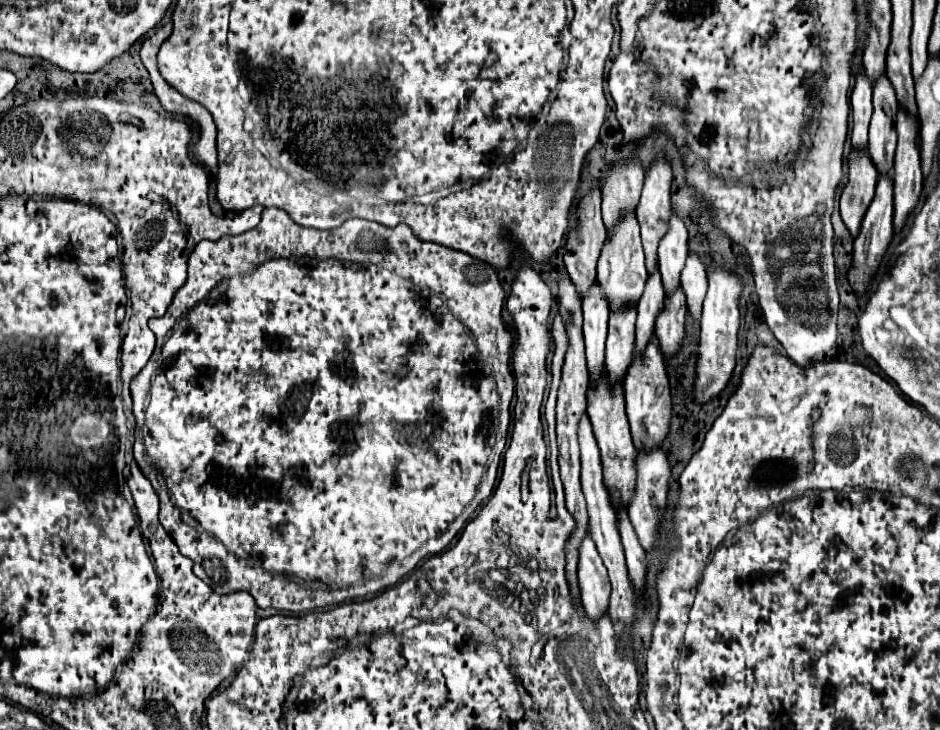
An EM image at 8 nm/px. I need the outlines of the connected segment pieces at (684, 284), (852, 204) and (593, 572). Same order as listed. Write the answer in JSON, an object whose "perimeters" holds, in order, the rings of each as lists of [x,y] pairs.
{"perimeters":[[[[689,252],[681,274],[681,288],[687,300],[687,310],[693,320],[701,318],[701,304],[707,294],[707,272],[695,252]]],[[[851,152],[849,156],[849,182],[841,192],[841,218],[851,232],[851,236],[859,234],[859,224],[871,204],[871,196],[875,196],[875,180],[879,174],[875,166],[871,166],[867,152]]],[[[587,534],[581,544],[579,556],[579,588],[581,588],[581,602],[585,612],[591,616],[593,622],[607,614],[607,604],[611,596],[611,584],[607,580],[607,568]]]]}

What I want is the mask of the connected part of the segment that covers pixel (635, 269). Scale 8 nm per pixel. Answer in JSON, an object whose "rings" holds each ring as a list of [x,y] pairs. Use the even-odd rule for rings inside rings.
{"rings":[[[623,214],[623,218],[617,222],[615,236],[605,240],[599,266],[597,266],[597,284],[601,286],[601,292],[609,304],[609,308],[627,308],[627,304],[637,304],[639,296],[643,294],[643,284],[647,282],[647,270],[645,270],[645,256],[639,236],[639,222],[631,214]]]}

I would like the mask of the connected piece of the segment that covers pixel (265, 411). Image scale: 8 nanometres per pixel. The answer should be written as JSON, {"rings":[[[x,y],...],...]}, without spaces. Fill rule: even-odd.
{"rings":[[[265,208],[259,226],[255,226],[253,230],[249,230],[245,234],[239,234],[239,236],[223,236],[215,242],[213,240],[201,240],[195,246],[191,258],[189,258],[189,278],[187,278],[185,286],[179,288],[179,292],[175,294],[167,314],[163,318],[149,320],[149,326],[151,326],[151,330],[153,330],[156,337],[155,352],[159,352],[159,348],[163,348],[161,350],[161,364],[155,365],[154,362],[149,361],[147,366],[139,372],[139,376],[135,378],[135,382],[131,382],[133,416],[137,418],[135,460],[141,468],[141,472],[151,480],[151,484],[153,484],[157,496],[159,496],[159,508],[161,508],[159,510],[159,520],[161,520],[161,524],[171,534],[171,538],[179,546],[181,554],[185,554],[187,558],[193,560],[193,574],[197,578],[201,578],[207,586],[211,586],[211,590],[217,592],[217,594],[231,594],[231,592],[239,592],[239,590],[249,592],[255,598],[259,608],[309,612],[309,610],[317,610],[317,608],[337,606],[345,600],[361,598],[361,596],[379,592],[387,586],[395,586],[425,556],[443,552],[449,546],[449,542],[459,534],[459,530],[467,524],[467,520],[473,516],[477,506],[491,496],[495,480],[497,480],[499,458],[501,458],[501,452],[505,450],[505,438],[507,438],[507,430],[509,430],[509,404],[511,404],[511,398],[513,398],[513,392],[515,392],[515,380],[513,380],[513,374],[511,374],[511,348],[513,348],[515,340],[513,340],[513,334],[507,330],[507,326],[503,324],[503,318],[501,318],[505,298],[507,298],[507,294],[505,294],[505,290],[503,290],[503,286],[497,278],[497,270],[491,264],[487,264],[479,258],[473,258],[465,252],[451,250],[451,248],[445,248],[441,244],[419,240],[411,232],[411,228],[407,228],[405,224],[399,224],[395,228],[387,228],[387,226],[377,224],[377,222],[367,222],[367,220],[353,218],[353,220],[347,220],[339,228],[317,230],[317,228],[305,228],[305,226],[295,224],[287,216],[287,212],[283,212],[279,208]],[[145,426],[149,430],[149,438],[145,438],[145,442],[143,442]],[[493,432],[495,432],[495,446],[491,446]],[[457,520],[459,520],[459,528],[453,528],[453,522],[457,522]],[[437,536],[439,536],[441,544],[425,546],[431,538],[437,538]]]}

